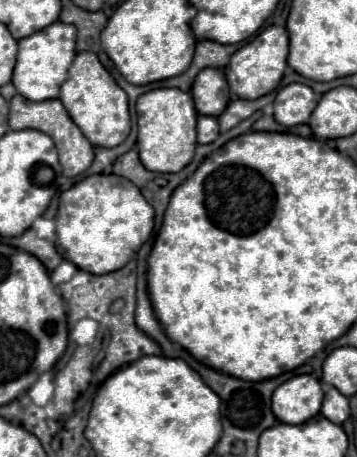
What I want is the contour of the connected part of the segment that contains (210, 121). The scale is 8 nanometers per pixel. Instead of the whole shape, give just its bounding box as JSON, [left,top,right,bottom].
[198,116,218,144]

